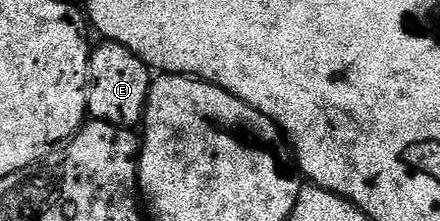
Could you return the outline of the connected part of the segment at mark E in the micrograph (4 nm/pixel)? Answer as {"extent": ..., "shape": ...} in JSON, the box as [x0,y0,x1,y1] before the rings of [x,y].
{"extent":[88,41,154,127],"shape":[[[104,41],[91,50],[88,79],[88,112],[95,120],[125,127],[136,127],[143,122],[154,77],[138,55],[118,43]]]}

